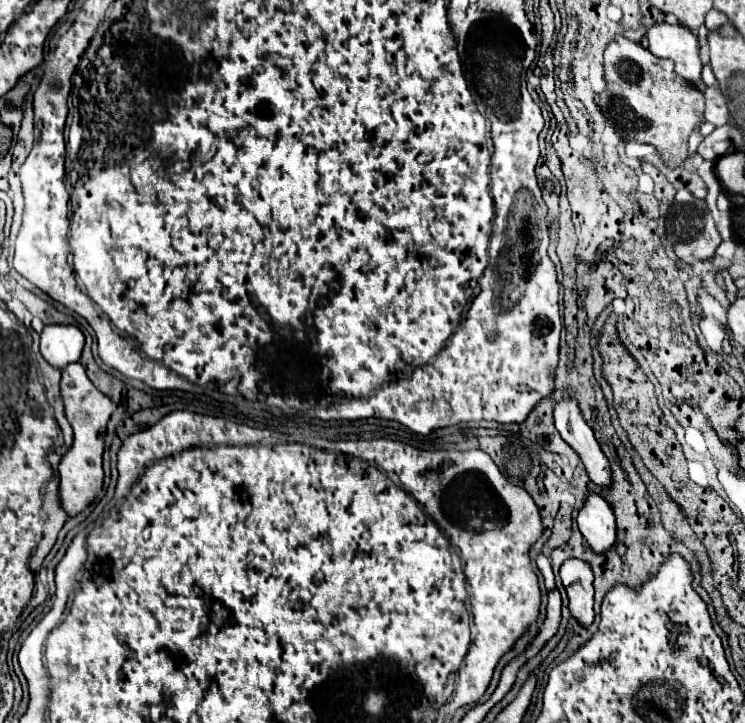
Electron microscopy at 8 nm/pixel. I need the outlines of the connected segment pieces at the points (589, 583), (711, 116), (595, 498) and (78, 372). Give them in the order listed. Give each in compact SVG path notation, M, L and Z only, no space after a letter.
M567 559L561 565L561 581L569 597L569 611L581 625L593 623L593 571L583 559Z
M707 87L705 89L705 121L713 123L715 127L721 127L723 123L727 123L727 119L729 119L729 111L727 111L727 103L721 89Z
M587 493L587 499L577 515L577 525L583 539L595 553L603 553L615 541L615 513L599 493Z
M73 363L63 369L61 397L65 401L65 415L73 427L75 441L59 463L59 479L61 479L59 495L61 495L63 509L69 513L69 517L73 517L73 515L81 513L97 497L97 493L103 487L101 457L105 451L107 423L109 423L115 407L109 401L109 397L105 397L101 391L95 389L95 385L85 375L85 369L81 363Z

